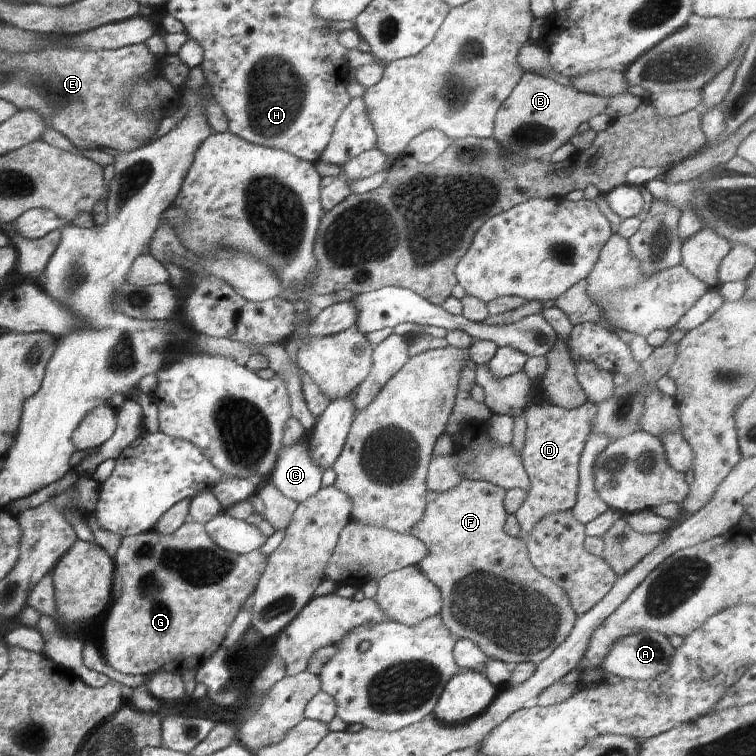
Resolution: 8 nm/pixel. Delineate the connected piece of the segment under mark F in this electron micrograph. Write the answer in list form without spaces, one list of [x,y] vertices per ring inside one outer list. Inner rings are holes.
[[[466,478],[448,492],[427,491],[424,516],[411,529],[411,534],[428,547],[428,554],[417,566],[439,588],[442,604],[439,615],[455,638],[470,639],[492,659],[537,665],[550,656],[570,634],[577,614],[568,593],[534,568],[526,542],[520,537],[511,537],[504,530],[504,521],[508,516],[504,497],[503,488],[488,481]]]

